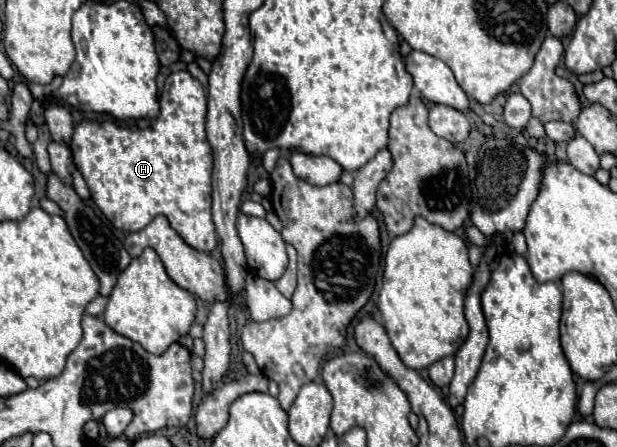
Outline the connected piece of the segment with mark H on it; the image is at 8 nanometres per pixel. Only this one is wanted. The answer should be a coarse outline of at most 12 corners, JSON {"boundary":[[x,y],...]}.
{"boundary":[[171,72],[147,130],[75,126],[71,152],[121,232],[155,216],[213,252],[207,94]]}

